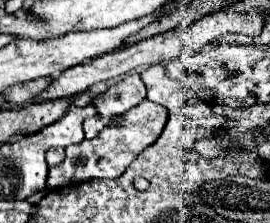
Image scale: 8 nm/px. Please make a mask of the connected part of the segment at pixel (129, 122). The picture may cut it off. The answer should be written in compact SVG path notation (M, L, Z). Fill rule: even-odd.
M150 100L140 102L138 106L134 106L124 114L124 124L106 126L96 138L68 146L64 162L60 166L48 168L48 188L56 190L92 178L118 178L126 170L128 162L132 162L144 148L148 148L158 138L166 120L168 120L168 110L164 106L154 104Z

